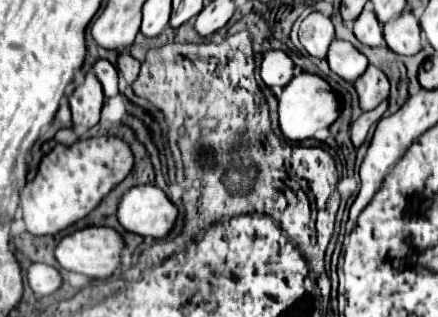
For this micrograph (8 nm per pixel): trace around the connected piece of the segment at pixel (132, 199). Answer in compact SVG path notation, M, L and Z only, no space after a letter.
M135 185L123 193L117 205L117 221L125 231L163 239L177 217L175 205L155 185Z

